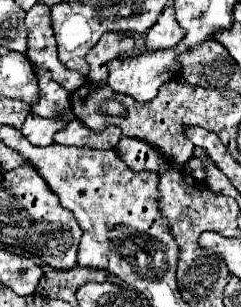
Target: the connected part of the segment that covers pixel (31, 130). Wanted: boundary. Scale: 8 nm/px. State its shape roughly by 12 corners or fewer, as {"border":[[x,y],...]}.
{"border":[[29,113],[21,133],[33,145],[53,143],[69,119]]}

